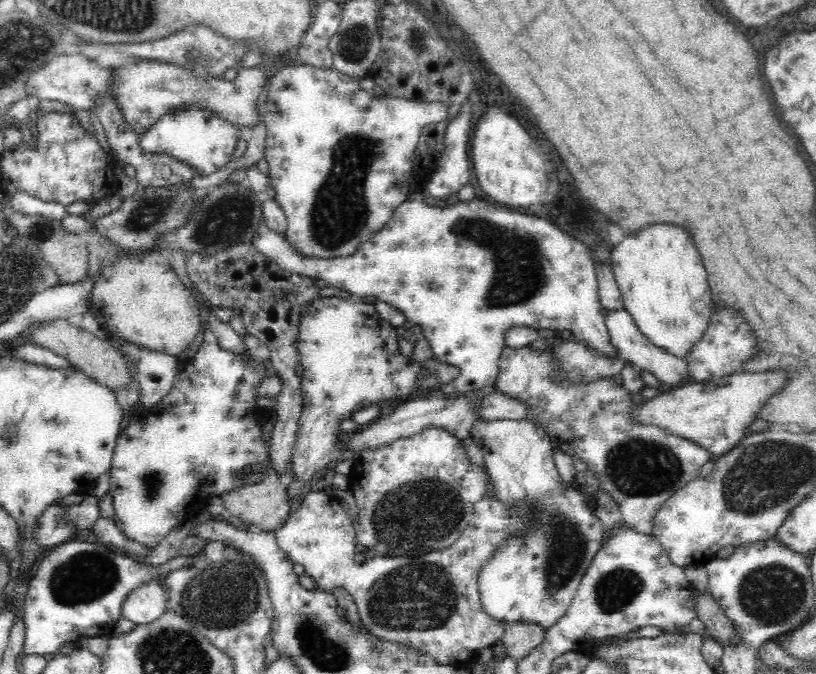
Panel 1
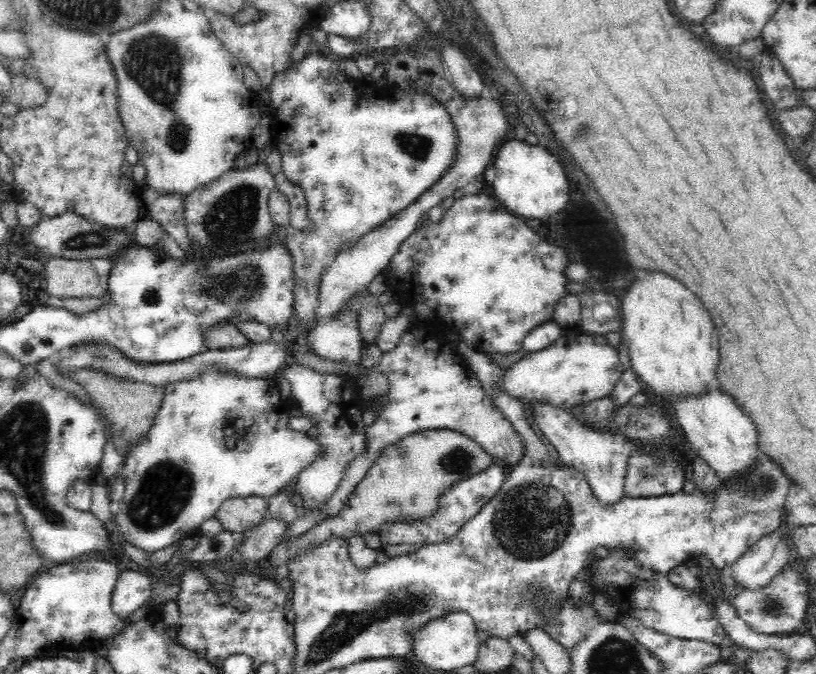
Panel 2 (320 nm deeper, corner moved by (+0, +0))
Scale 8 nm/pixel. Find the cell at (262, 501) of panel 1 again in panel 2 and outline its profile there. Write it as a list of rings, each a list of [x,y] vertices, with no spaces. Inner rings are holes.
[[[248,496],[226,500],[214,516],[224,531],[239,535],[259,525],[267,517],[266,498]]]

